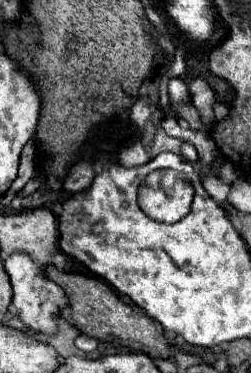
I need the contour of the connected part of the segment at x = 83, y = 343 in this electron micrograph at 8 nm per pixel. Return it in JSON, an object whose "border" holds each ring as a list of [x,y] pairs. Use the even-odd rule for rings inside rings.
{"border":[[[80,334],[76,338],[76,348],[82,350],[82,352],[92,352],[92,350],[96,350],[96,346],[98,346],[98,340],[94,340],[94,338],[86,336],[86,334]]]}

